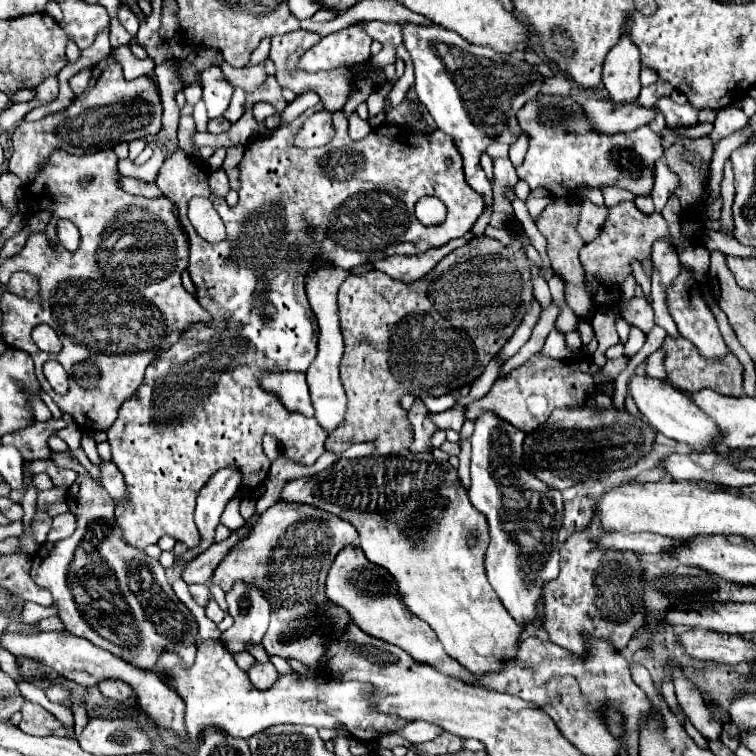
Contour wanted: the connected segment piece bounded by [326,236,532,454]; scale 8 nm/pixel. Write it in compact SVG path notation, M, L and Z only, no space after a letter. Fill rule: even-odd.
M476 236L440 260L426 280L402 284L400 280L376 270L362 276L350 274L344 280L338 308L346 344L340 364L340 380L346 390L347 408L342 424L328 434L328 452L338 454L352 444L362 442L376 444L376 454L398 454L408 450L414 440L414 432L406 410L400 406L400 398L404 394L446 394L428 390L436 386L454 390L470 384L484 372L488 362L516 332L532 302L532 274L526 262L526 244L530 244L530 238L516 236L510 246L504 246L500 242L486 240L486 236Z

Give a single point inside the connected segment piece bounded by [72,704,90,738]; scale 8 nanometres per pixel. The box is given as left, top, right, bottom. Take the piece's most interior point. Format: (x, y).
(81, 718)

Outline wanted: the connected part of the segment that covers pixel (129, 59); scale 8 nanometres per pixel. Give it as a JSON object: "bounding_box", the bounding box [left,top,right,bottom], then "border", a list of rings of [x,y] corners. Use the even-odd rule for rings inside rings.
{"bounding_box":[114,46,154,80],"border":[[[120,46],[118,50],[114,50],[114,56],[116,56],[116,60],[122,64],[122,70],[124,70],[126,80],[134,80],[134,78],[144,76],[154,70],[154,62],[152,62],[150,58],[136,58],[136,56],[130,52],[128,46]]]}

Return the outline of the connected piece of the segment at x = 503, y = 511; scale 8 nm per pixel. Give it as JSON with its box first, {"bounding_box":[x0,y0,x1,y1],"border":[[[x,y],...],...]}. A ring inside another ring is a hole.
{"bounding_box":[468,412,564,626],"border":[[[492,412],[478,418],[472,434],[472,488],[468,492],[472,506],[488,520],[488,582],[522,626],[536,616],[544,582],[558,576],[558,530],[562,528],[564,514],[562,492],[546,488],[542,480],[526,472],[522,464],[524,438],[522,430],[500,418],[492,418]]]}

